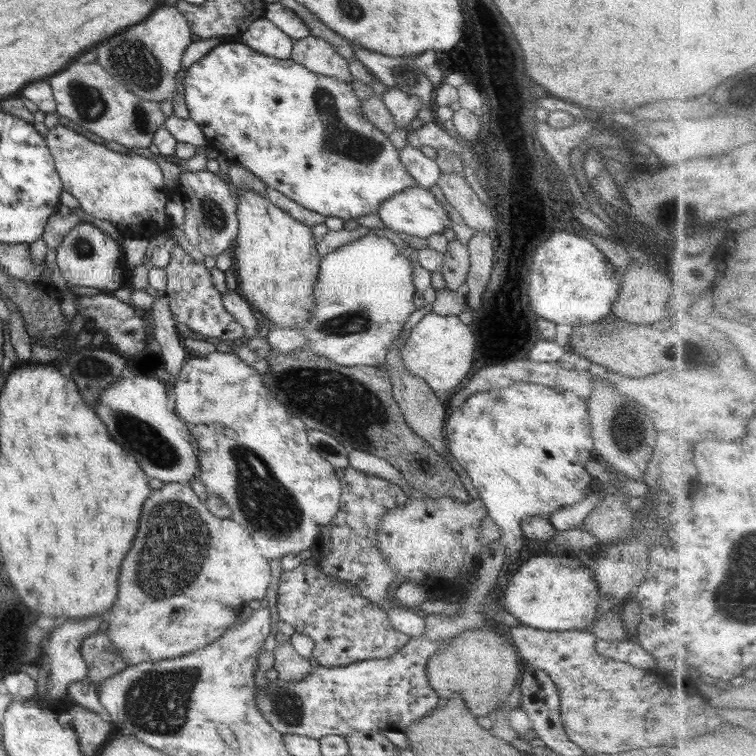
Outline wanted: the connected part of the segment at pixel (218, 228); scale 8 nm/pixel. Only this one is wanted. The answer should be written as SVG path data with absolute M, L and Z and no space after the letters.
M201 170L181 171L177 193L185 206L185 221L180 225L189 240L205 257L217 257L234 248L239 220L237 217L237 198L230 192L230 186L224 182L218 172Z

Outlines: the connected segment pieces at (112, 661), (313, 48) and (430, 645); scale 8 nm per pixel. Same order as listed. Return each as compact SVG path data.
M101 631L86 637L82 641L80 652L88 665L87 677L90 679L90 684L96 688L105 678L110 678L128 667L110 642L108 635Z
M309 35L297 40L293 45L291 59L324 76L331 76L350 84L355 80L348 69L349 62L336 52L336 48L328 40L318 36Z
M421 636L411 638L396 654L386 659L370 659L342 667L325 667L315 664L313 671L299 681L268 681L265 689L256 686L255 699L262 716L282 734L297 734L320 740L324 735L345 737L354 731L382 731L386 729L405 732L407 726L417 723L437 706L446 703L428 684L427 660L447 645L449 639L426 640Z

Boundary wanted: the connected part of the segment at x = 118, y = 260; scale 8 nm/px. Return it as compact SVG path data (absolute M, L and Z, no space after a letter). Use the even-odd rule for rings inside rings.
M80 222L64 237L62 244L56 250L56 264L58 264L59 271L62 278L67 280L68 284L73 284L78 288L90 287L98 292L116 291L123 288L126 284L127 274L132 270L127 266L124 259L124 252L121 245L117 243L110 235L103 232L100 228L92 223Z

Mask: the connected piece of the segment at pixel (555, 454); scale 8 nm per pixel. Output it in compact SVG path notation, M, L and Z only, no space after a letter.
M517 382L473 392L447 415L443 430L448 451L468 473L487 515L502 532L500 540L506 555L503 572L512 570L520 562L519 553L524 542L521 523L524 520L530 517L549 519L553 512L581 502L590 494L592 477L585 465L594 458L591 420L587 402L571 390L556 392L543 384Z

